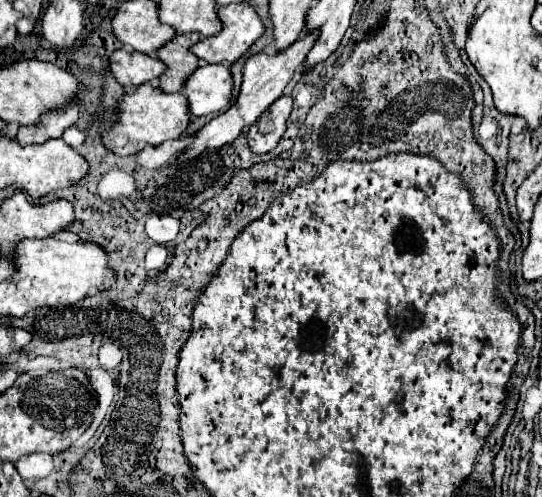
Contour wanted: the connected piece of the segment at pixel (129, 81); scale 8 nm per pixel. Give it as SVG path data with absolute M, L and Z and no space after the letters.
M123 48L111 54L109 68L125 88L137 88L145 82L157 80L165 72L165 64L159 58L151 58L141 52L127 52Z

